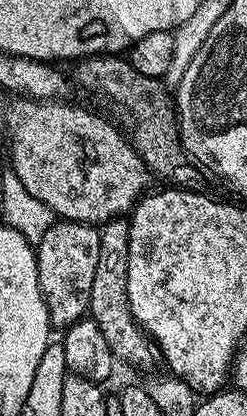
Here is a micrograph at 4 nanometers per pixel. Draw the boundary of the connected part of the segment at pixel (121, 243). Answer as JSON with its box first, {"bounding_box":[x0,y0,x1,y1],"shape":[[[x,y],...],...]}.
{"bounding_box":[88,217,155,368],"shape":[[[124,217],[109,220],[99,228],[99,262],[95,265],[95,279],[91,285],[88,315],[103,330],[103,338],[111,346],[114,361],[141,368],[152,356],[155,348],[144,328],[131,314],[127,298],[127,250],[129,249],[129,222]]]}

